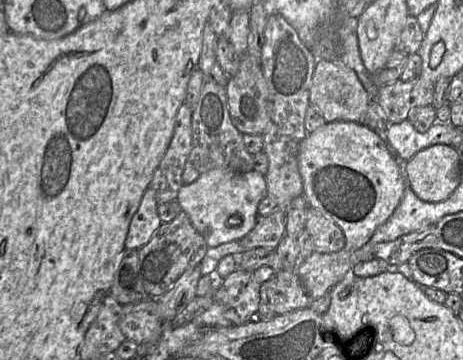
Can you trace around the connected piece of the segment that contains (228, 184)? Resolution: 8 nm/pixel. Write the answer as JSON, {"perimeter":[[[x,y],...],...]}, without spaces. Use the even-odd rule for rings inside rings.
{"perimeter":[[[212,169],[203,173],[189,185],[183,184],[177,196],[177,201],[194,228],[205,239],[208,247],[217,247],[231,241],[239,241],[255,226],[260,201],[267,196],[265,176],[255,170],[236,172],[229,169]],[[232,215],[239,215],[241,225],[229,225]]]}

